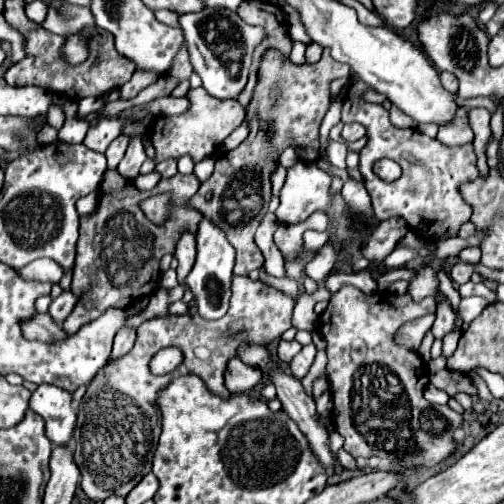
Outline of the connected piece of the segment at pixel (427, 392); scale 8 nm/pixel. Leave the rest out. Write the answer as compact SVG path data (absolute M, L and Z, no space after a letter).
M428 384L424 390L424 398L430 402L430 404L448 404L450 396L438 388L434 388L434 384Z

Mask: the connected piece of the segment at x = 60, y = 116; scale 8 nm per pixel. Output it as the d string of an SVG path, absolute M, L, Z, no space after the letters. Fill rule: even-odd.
M52 104L50 106L50 112L46 114L46 120L48 120L50 126L62 128L62 124L64 124L64 112L62 112L62 108L58 104Z

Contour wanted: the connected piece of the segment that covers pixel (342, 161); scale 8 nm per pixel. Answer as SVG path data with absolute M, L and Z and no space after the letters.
M328 140L326 154L328 154L328 160L332 166L346 170L346 144L340 144L336 140Z

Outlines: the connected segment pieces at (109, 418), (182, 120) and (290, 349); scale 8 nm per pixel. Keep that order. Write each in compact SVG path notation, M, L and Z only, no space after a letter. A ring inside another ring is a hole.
M234 276L232 278L232 300L230 300L230 310L226 312L224 318L220 320L204 320L198 318L198 312L194 308L194 302L190 304L188 314L184 316L162 316L162 318L152 318L140 324L140 328L136 330L136 344L134 348L120 360L116 360L114 364L106 364L96 378L88 384L88 390L80 402L78 408L78 422L76 422L76 430L74 430L74 462L80 468L80 486L84 490L84 494L90 500L106 500L112 494L118 496L126 496L152 468L152 456L162 432L162 424L160 424L160 410L156 406L156 396L158 390L162 386L166 386L170 380L184 376L184 374L196 374L200 376L206 386L222 396L228 398L230 392L224 386L224 370L226 370L226 362L230 358L236 356L236 348L240 342L244 340L254 340L256 344L270 344L272 340L280 338L282 332L286 332L292 324L292 308L294 308L294 298L282 294L276 288L266 286L260 280L250 280L248 276ZM162 348L180 348L182 350L182 364L172 370L166 376L154 376L150 372L150 360L152 356L162 350Z
M190 88L186 96L192 102L188 112L180 116L160 116L148 128L148 134L152 134L152 144L156 148L156 162L168 160L172 156L180 158L184 154L190 154L194 162L200 162L204 156L214 152L246 116L246 110L238 104L238 100L218 100L204 88Z
M280 340L280 346L278 346L278 358L280 358L282 362L290 364L292 358L300 352L300 348L302 348L302 346L300 346L296 340L292 340L292 342L284 342L284 340Z

